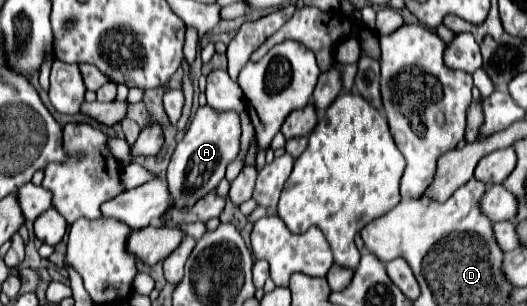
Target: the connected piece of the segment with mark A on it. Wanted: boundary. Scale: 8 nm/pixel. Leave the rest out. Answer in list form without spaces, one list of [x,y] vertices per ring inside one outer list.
[[[208,104],[196,110],[190,128],[186,130],[184,138],[178,142],[172,154],[168,174],[166,174],[168,186],[174,196],[174,206],[178,208],[192,206],[192,202],[206,196],[218,186],[218,182],[224,178],[226,166],[234,162],[240,154],[240,136],[242,136],[242,128],[240,128],[238,112],[234,110],[218,112]]]

